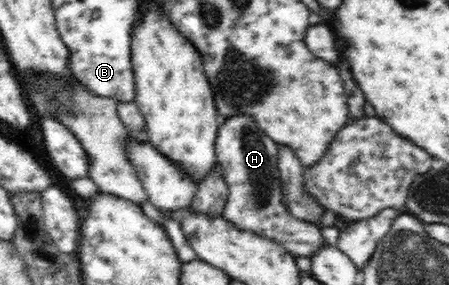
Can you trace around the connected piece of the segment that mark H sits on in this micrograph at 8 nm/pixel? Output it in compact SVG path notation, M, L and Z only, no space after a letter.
M241 112L221 120L221 125L217 129L217 139L215 139L215 153L221 176L226 181L229 190L224 210L221 212L229 223L239 227L241 231L253 231L257 235L263 235L265 239L276 240L292 256L309 257L328 243L322 236L318 225L298 220L283 204L281 178L277 167L277 159L279 159L277 144L264 131L261 131L261 128L256 127L256 120L252 118L252 115L244 115L244 112Z

